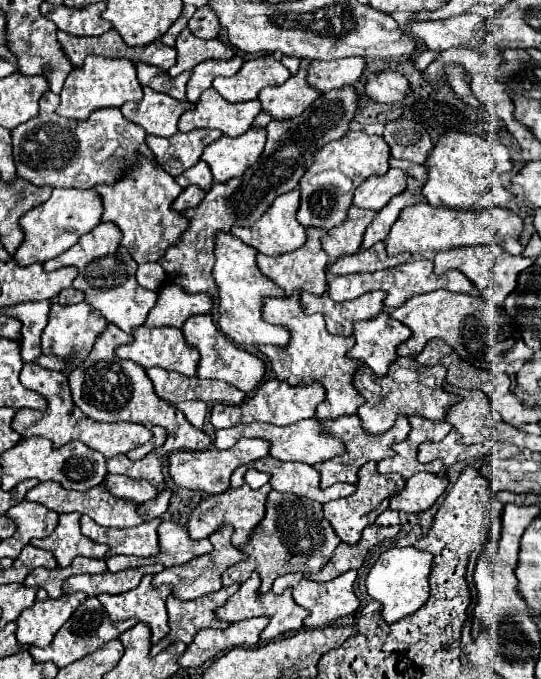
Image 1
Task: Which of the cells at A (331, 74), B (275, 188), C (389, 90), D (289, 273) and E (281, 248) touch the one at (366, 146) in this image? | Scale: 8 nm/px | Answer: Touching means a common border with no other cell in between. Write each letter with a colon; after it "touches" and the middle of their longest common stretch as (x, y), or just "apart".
A: apart
B: touches (316, 154)
C: apart
D: touches (317, 227)
E: touches (298, 210)

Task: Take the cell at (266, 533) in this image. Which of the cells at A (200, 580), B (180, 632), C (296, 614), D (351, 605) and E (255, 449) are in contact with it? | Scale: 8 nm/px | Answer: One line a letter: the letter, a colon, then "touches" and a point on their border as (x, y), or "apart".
A: touches (232, 566)
B: touches (232, 584)
C: touches (260, 579)
D: touches (283, 575)
E: apart

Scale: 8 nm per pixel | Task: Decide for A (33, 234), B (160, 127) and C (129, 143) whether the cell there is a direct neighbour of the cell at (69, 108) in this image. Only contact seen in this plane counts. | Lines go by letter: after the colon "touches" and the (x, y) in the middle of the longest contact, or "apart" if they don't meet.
A: apart
B: touches (133, 101)
C: touches (79, 119)

